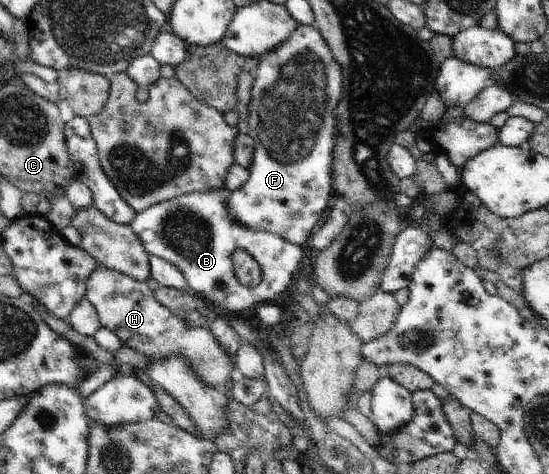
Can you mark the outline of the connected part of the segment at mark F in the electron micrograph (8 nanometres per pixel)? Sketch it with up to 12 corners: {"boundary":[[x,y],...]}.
{"boundary":[[321,32],[260,57],[232,221],[301,247],[334,194],[342,90]]}

